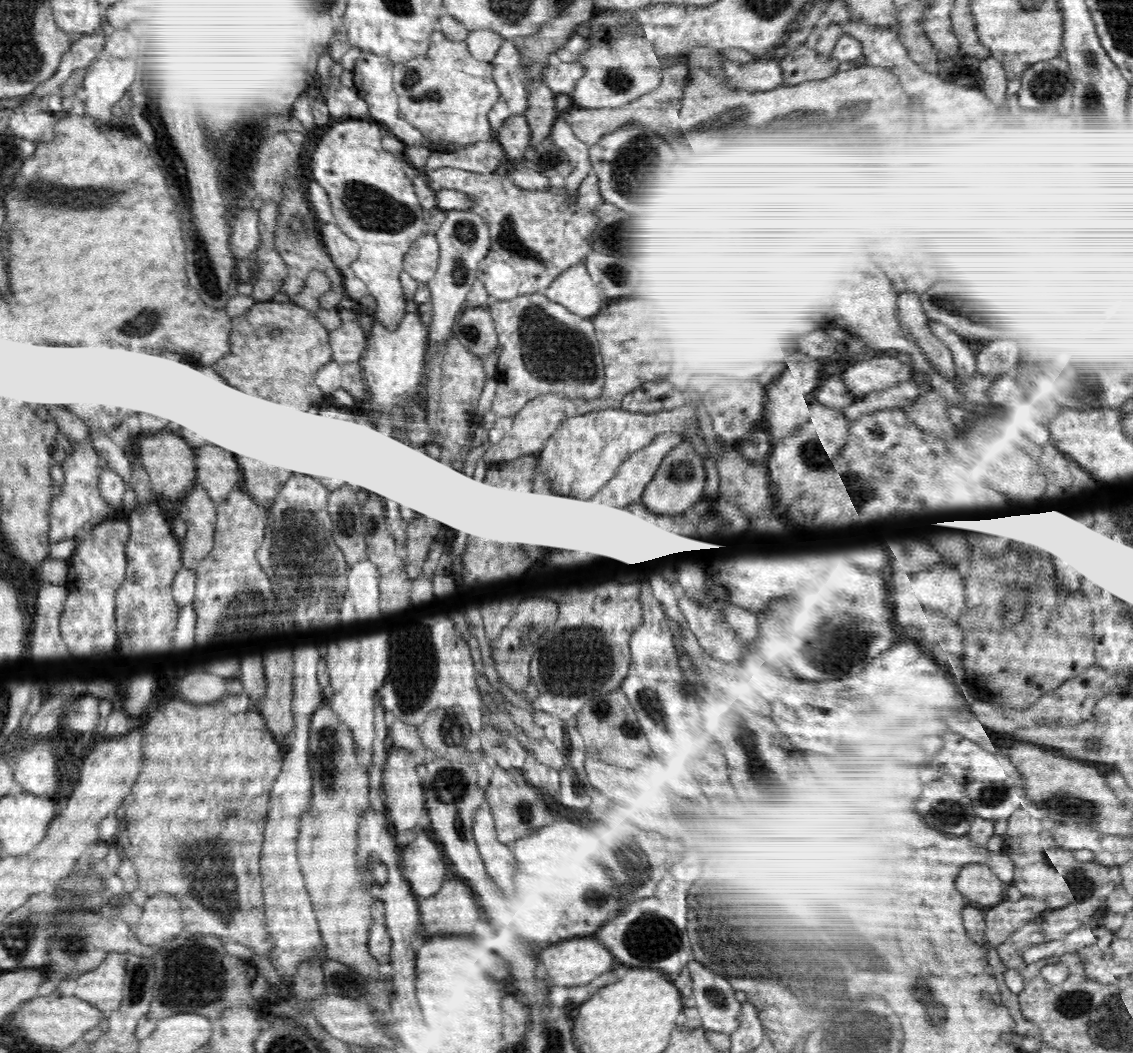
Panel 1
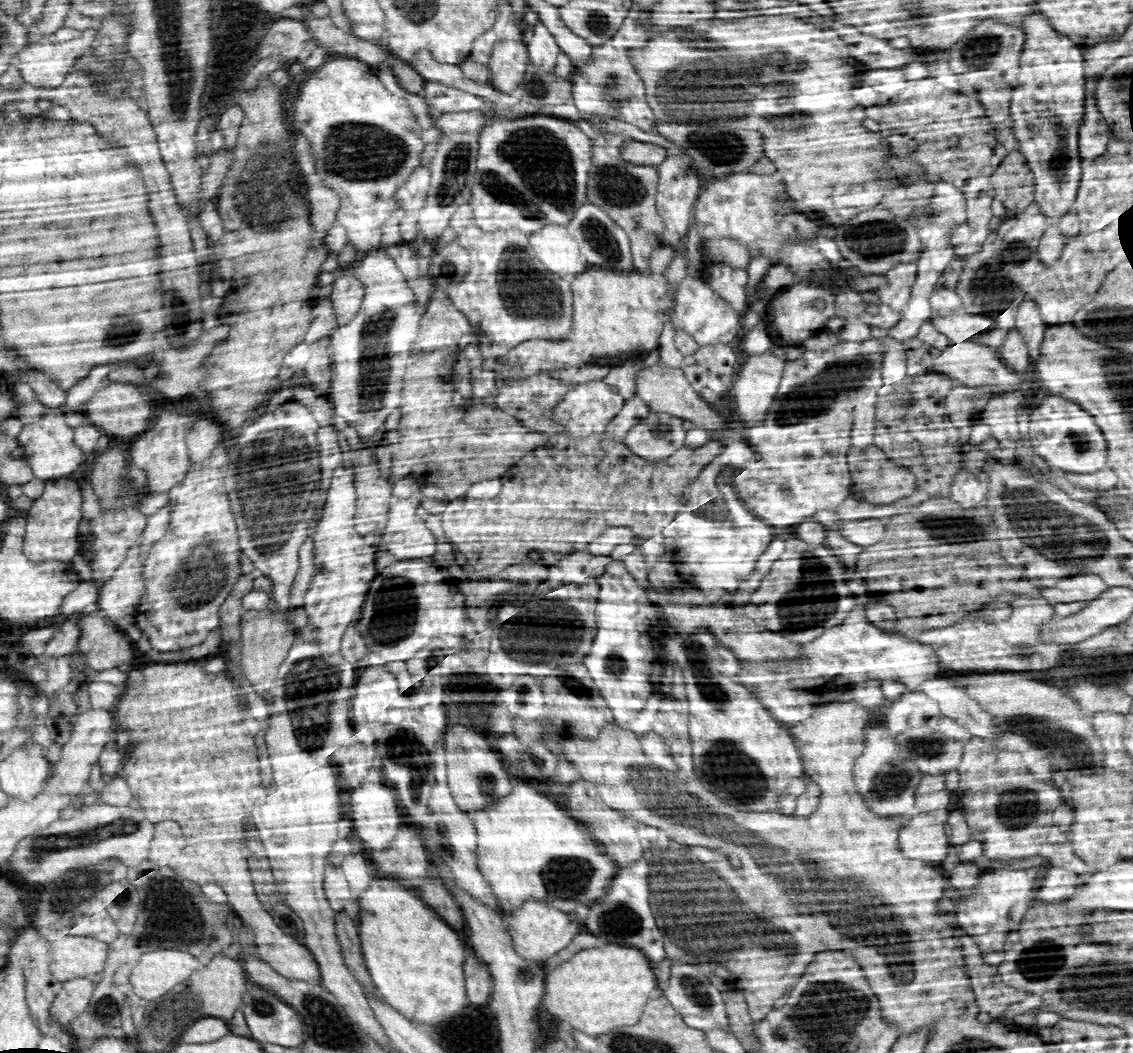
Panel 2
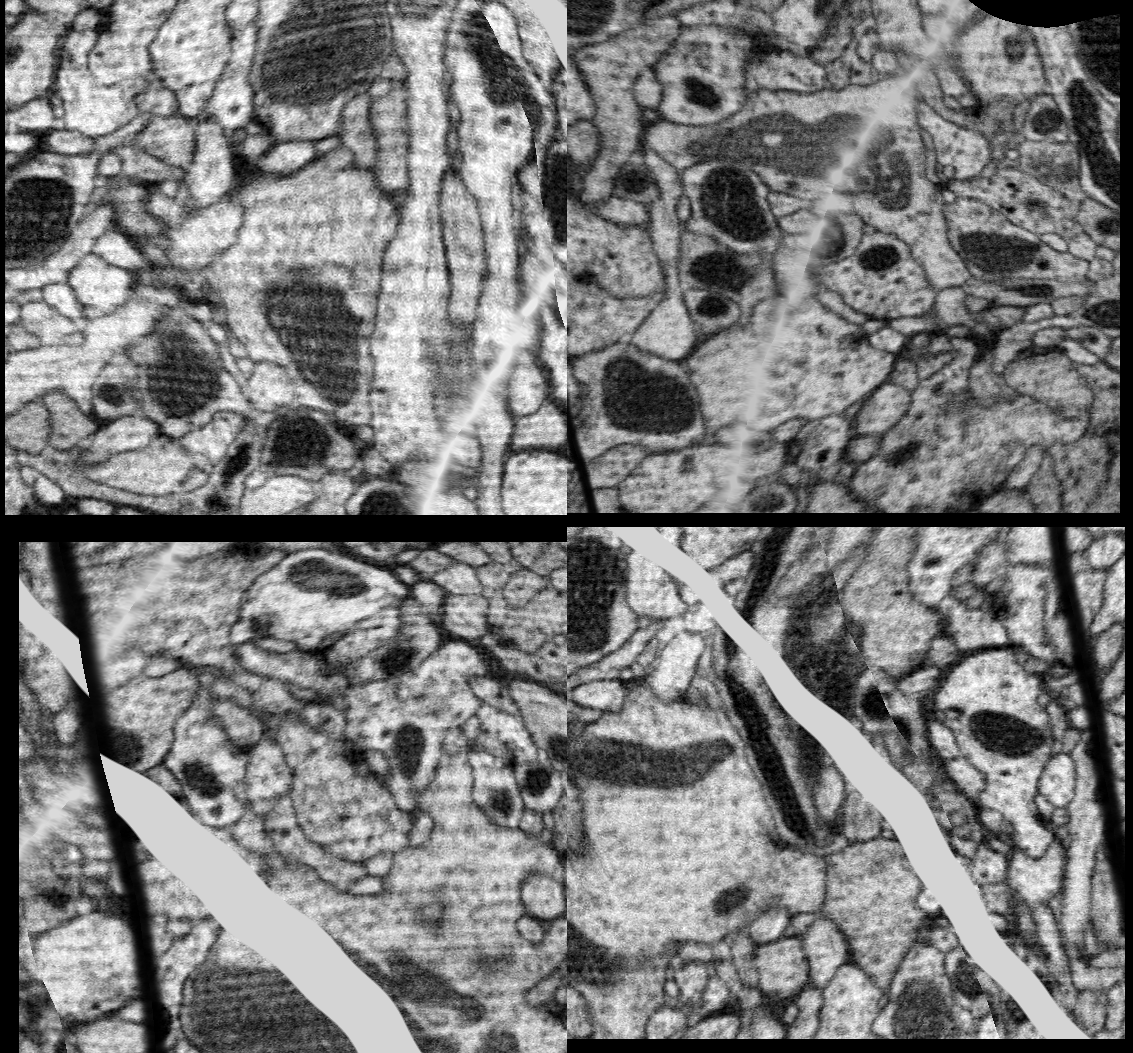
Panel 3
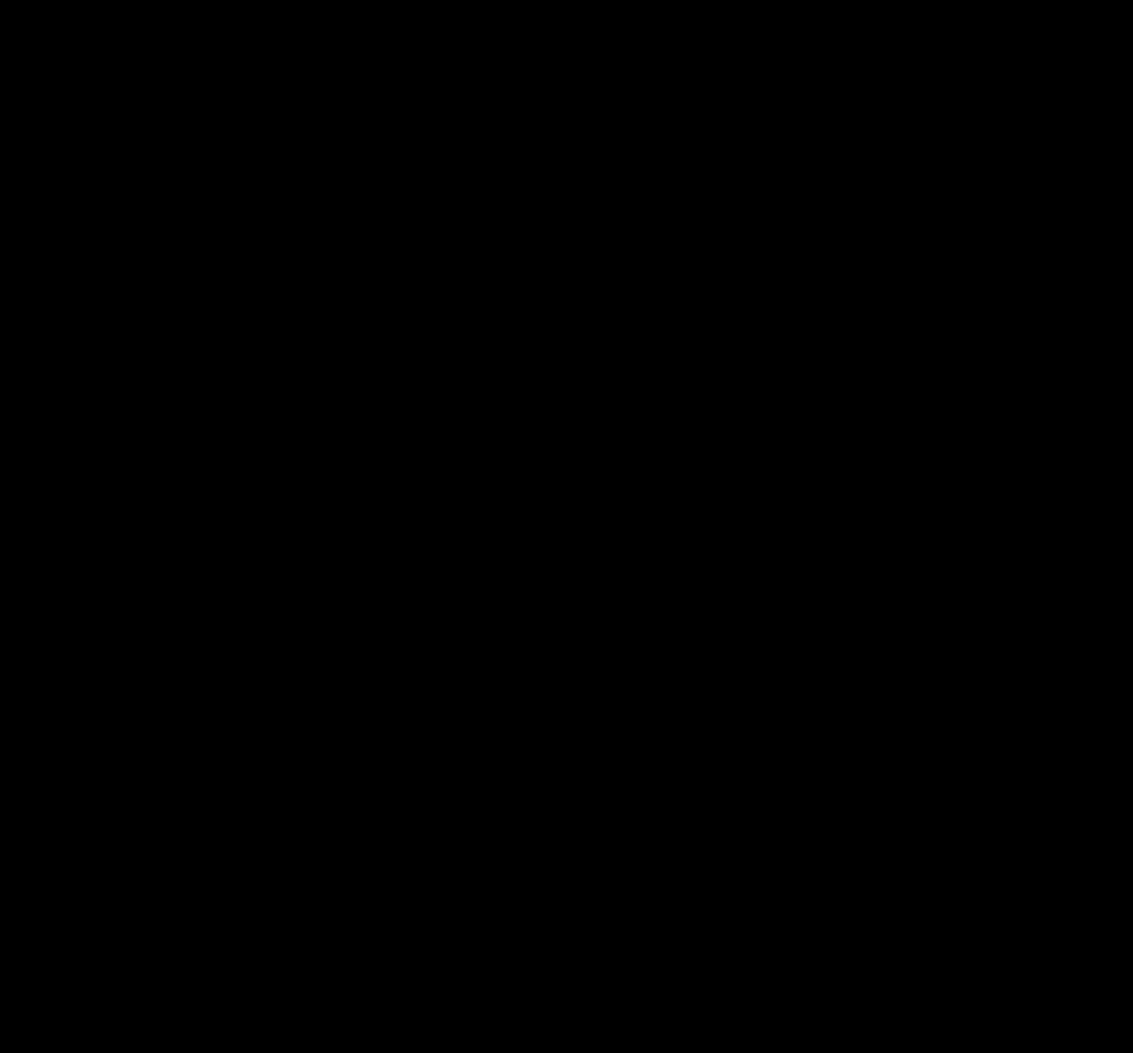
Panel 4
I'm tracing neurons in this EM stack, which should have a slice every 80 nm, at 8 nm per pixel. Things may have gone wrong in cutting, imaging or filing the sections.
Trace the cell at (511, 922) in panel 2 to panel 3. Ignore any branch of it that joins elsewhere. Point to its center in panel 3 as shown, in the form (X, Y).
(109, 1039)

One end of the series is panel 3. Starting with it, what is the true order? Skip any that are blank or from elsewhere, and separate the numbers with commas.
3, 1, 2

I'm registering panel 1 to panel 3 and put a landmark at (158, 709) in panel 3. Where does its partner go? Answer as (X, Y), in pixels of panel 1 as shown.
(624, 623)

